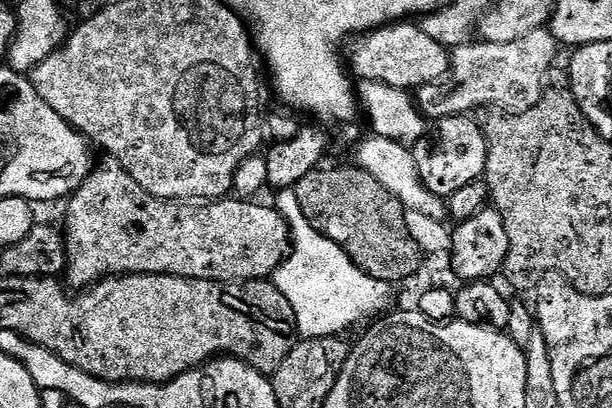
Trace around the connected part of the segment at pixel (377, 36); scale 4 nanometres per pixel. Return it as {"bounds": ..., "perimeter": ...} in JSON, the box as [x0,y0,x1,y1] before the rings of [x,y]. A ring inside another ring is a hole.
{"bounds":[352,22,450,90],"perimeter":[[[398,22],[387,24],[384,28],[377,28],[374,32],[364,33],[356,41],[357,49],[353,52],[352,71],[358,72],[361,80],[370,80],[371,82],[383,82],[387,86],[404,88],[406,90],[416,90],[427,86],[428,84],[439,84],[449,75],[450,49],[435,42],[430,35],[423,34],[423,30],[413,22]]]}

